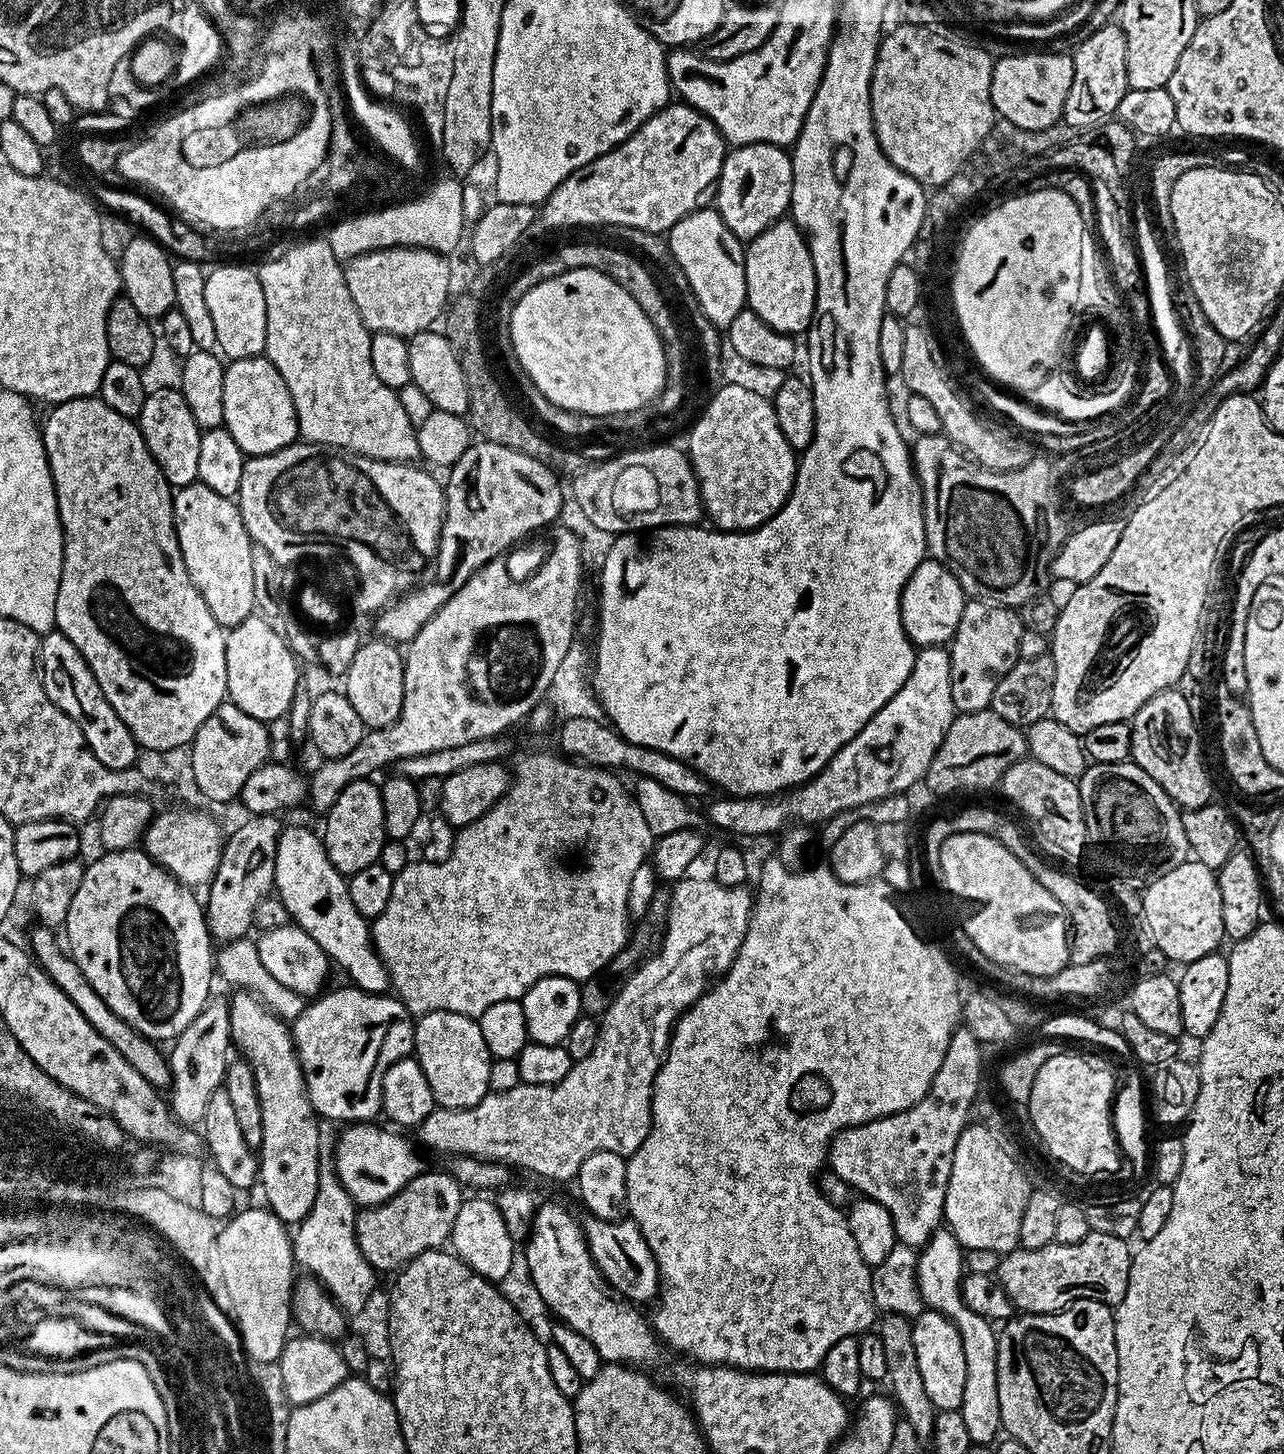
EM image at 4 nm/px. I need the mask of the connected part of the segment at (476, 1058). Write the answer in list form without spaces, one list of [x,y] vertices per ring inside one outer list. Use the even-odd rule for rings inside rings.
[[[426,1012],[415,1021],[412,1033],[414,1059],[422,1066],[426,1082],[442,1108],[473,1108],[490,1089],[490,1066],[494,1057],[488,1052],[479,1023],[457,1012]]]

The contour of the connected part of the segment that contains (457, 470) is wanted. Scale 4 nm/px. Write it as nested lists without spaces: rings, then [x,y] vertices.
[[[485,439],[473,442],[447,476],[448,484],[446,480],[443,485],[445,509],[438,561],[442,575],[453,571],[456,586],[465,584],[483,564],[503,557],[524,540],[523,536],[558,519],[564,508],[564,496],[566,500],[565,489],[560,489],[561,477],[551,468],[518,450]]]

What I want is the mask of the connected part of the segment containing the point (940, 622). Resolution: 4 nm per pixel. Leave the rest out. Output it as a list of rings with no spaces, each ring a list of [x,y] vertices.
[[[931,558],[921,560],[902,590],[900,603],[902,626],[909,640],[916,646],[947,645],[956,633],[965,603],[964,587],[958,582],[958,578],[954,578],[954,574],[950,574],[946,566]]]

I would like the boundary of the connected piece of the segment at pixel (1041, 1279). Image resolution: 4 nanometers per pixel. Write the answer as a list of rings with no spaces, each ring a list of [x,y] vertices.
[[[1089,1232],[1082,1242],[1042,1246],[1038,1250],[1017,1247],[999,1257],[998,1279],[1010,1294],[1013,1309],[1024,1314],[1058,1312],[1076,1300],[1097,1300],[1115,1306],[1126,1298],[1133,1249],[1128,1240],[1114,1234]]]

